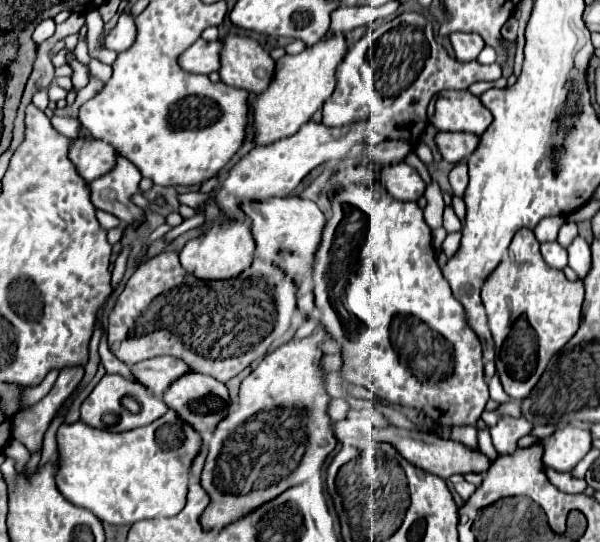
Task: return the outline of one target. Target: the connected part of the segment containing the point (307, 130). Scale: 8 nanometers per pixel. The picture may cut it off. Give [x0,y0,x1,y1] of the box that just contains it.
[215,121,371,223]

